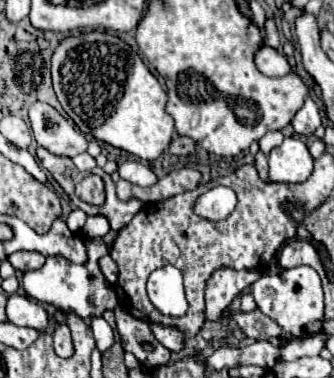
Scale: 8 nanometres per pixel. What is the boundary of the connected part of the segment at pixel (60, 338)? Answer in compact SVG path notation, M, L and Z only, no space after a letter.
M57 311L53 315L53 321L55 321L55 331L53 331L53 347L55 347L55 353L59 357L71 357L73 355L73 343L71 343L71 335L69 335L69 327L65 323L65 315L61 311Z

